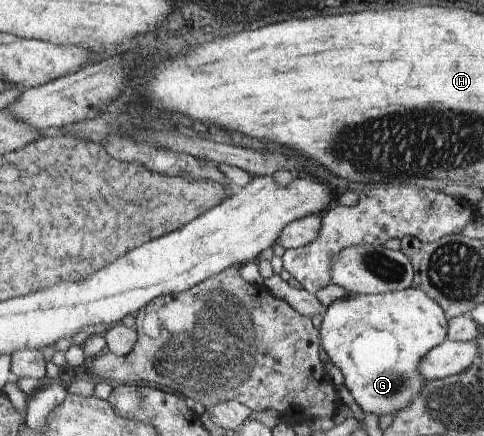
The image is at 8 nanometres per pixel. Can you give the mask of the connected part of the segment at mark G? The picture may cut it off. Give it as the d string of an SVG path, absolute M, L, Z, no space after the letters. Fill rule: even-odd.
M408 288L386 294L351 294L327 308L320 329L322 345L329 359L344 377L344 384L365 413L395 414L408 407L424 385L418 365L433 347L445 341L448 320L440 306L418 289Z

